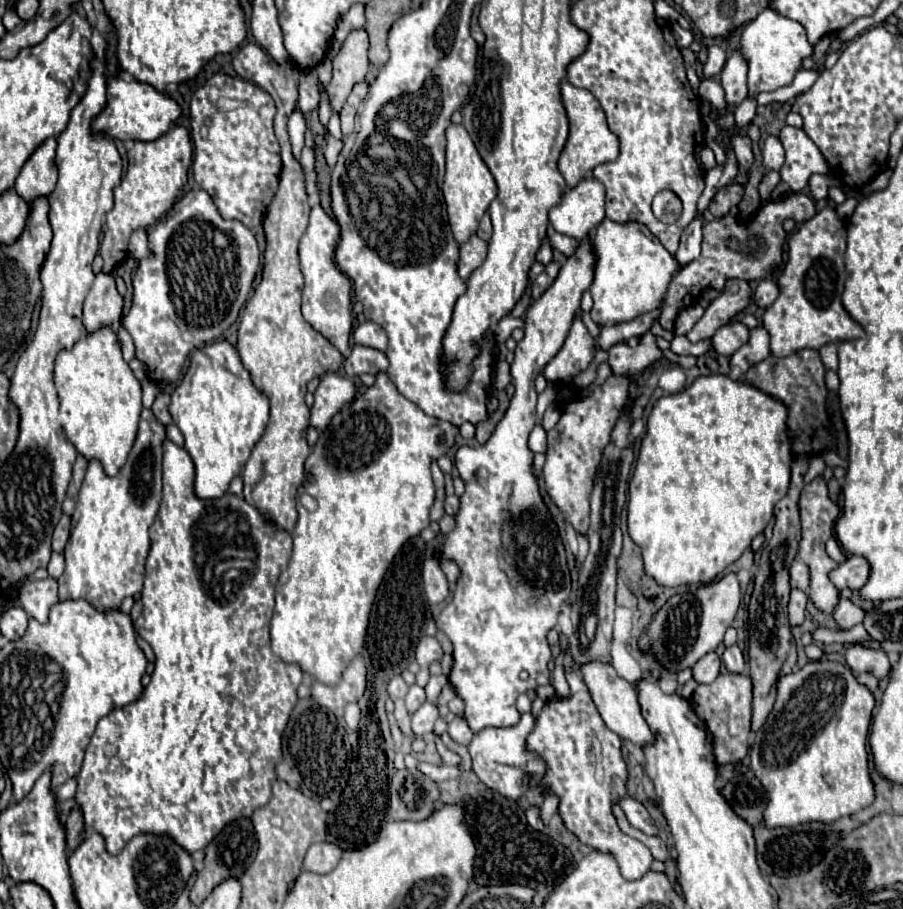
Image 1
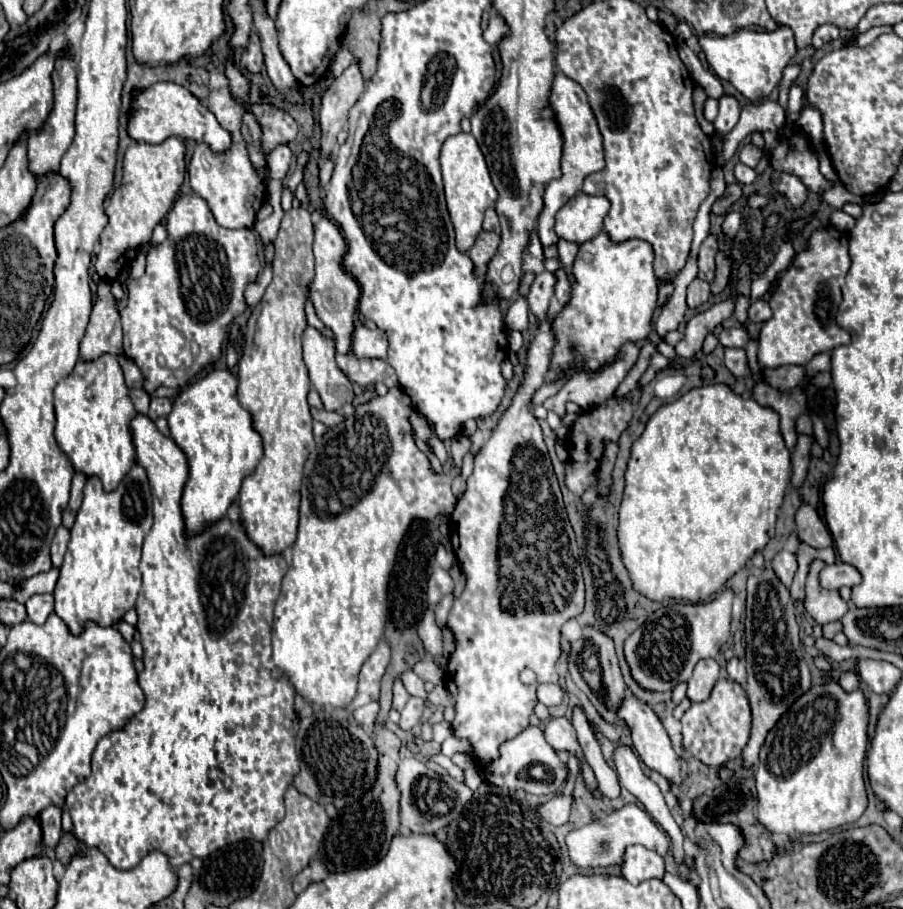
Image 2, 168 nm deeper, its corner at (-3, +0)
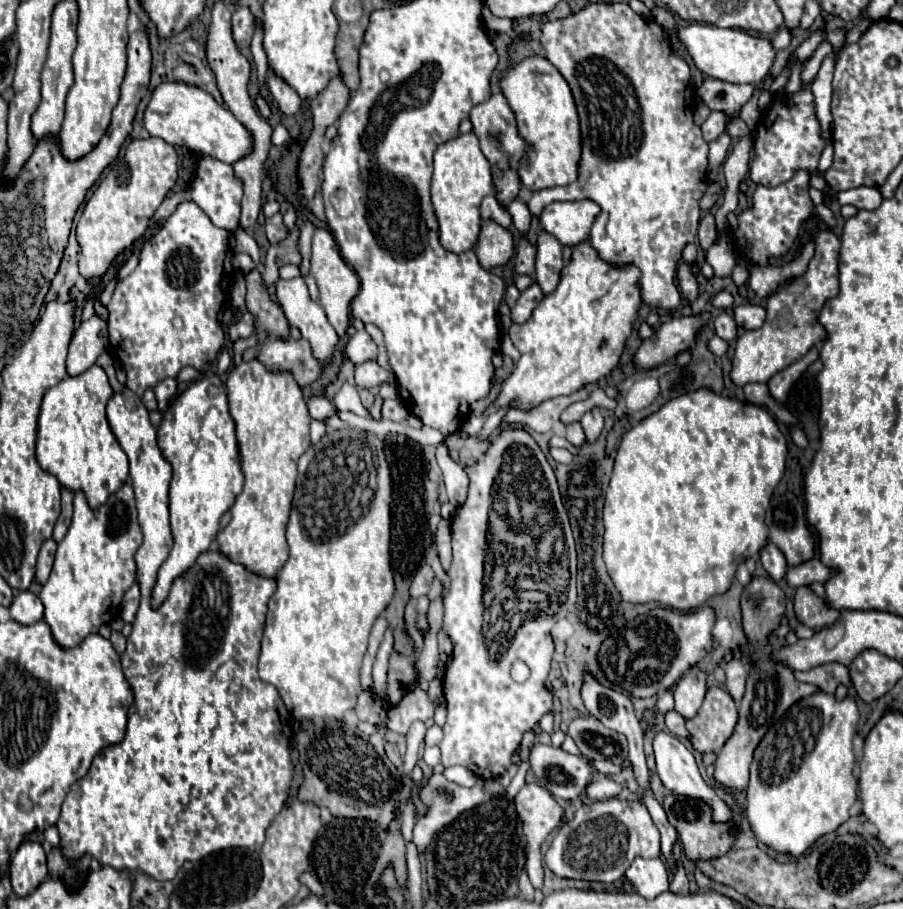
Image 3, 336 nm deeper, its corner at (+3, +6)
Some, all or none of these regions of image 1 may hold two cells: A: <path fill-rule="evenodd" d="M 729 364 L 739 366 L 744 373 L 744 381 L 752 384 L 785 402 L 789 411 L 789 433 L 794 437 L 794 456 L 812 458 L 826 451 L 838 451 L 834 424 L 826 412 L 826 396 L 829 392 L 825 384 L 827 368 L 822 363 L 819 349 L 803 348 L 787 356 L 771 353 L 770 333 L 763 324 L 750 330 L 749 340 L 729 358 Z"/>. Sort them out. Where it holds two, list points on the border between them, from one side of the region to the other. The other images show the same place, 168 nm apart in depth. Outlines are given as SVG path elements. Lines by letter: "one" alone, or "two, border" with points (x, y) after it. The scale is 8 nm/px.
A: two, border (771, 353), (756, 362), (744, 374)

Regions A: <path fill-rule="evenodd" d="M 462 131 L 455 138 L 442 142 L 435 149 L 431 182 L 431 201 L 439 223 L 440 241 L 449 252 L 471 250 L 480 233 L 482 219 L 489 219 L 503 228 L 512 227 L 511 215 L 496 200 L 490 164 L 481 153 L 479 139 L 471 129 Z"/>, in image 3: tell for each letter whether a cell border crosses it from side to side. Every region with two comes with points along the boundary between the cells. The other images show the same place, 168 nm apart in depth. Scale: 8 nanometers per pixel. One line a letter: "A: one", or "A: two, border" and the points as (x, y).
A: two, border (493, 194), (489, 193), (479, 204), (481, 219)

